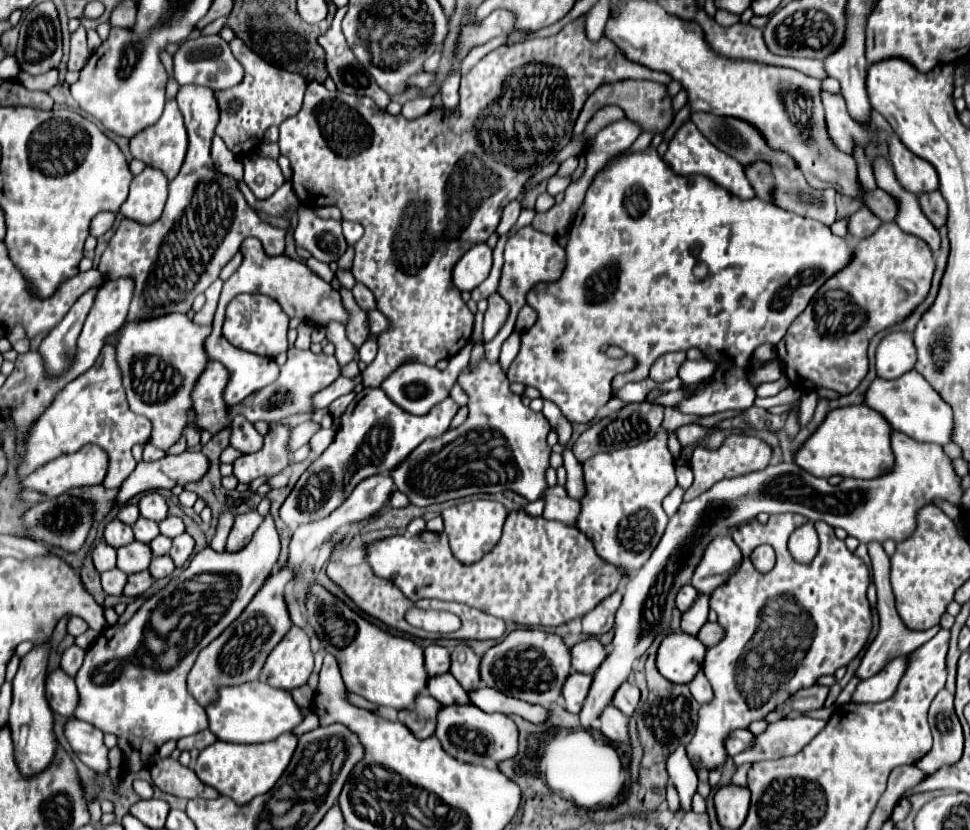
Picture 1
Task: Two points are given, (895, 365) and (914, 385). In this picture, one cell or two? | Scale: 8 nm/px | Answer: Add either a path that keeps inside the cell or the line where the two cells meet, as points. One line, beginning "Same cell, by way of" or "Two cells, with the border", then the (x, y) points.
Two cells, with the border (878, 376), (884, 379), (897, 379), (900, 375), (915, 368)

